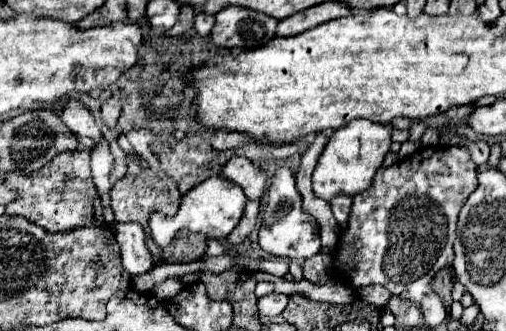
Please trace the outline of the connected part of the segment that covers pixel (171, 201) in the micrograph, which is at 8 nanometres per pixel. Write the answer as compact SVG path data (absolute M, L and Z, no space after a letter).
M130 165L130 171L112 187L112 211L116 221L136 221L140 223L144 229L148 225L148 215L154 209L162 209L164 215L172 215L176 213L178 205L180 205L180 191L176 187L176 183L160 169L156 167L138 167L138 165Z

